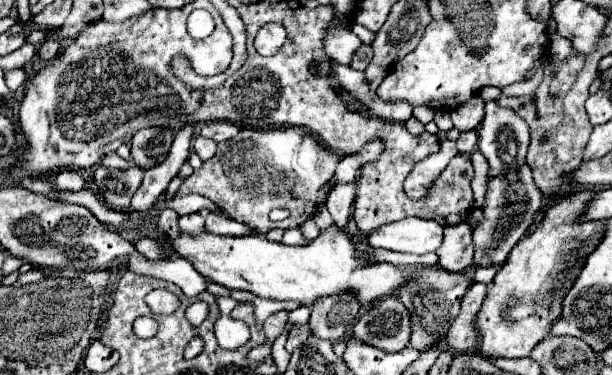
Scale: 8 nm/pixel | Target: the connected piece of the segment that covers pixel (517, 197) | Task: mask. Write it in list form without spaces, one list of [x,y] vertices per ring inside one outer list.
[[[495,101],[485,103],[485,119],[479,129],[479,151],[489,163],[489,191],[487,201],[481,207],[483,217],[473,227],[475,265],[503,265],[509,251],[519,243],[519,239],[529,231],[535,213],[541,211],[543,193],[533,181],[531,169],[525,163],[529,147],[527,123],[511,109],[499,107]]]

